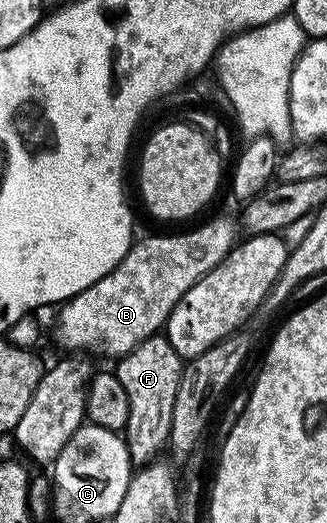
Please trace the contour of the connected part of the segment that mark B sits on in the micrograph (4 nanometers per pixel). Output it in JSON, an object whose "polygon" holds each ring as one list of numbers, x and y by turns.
{"polygon":[[210,219,203,227,194,227,191,231,182,231,179,235,150,235,147,239,139,238,137,242,131,246,129,253,116,264,110,272,104,277,100,277,100,281,96,281,92,285,88,285,88,289,84,289,78,295,73,295,71,299,61,304,58,315,58,343,62,347,67,347,70,353,90,353,86,351,99,351,102,355,114,355,113,357,121,357,127,355,132,349,136,349,136,345,140,345,140,341,144,341,148,337,159,334,165,328,168,317,172,313,174,306,180,301,180,297,184,297,184,293,188,293,188,289,192,289,194,282,200,277,212,270,216,265,220,265,220,261,224,261,224,257,228,257,228,253,236,245,236,240,240,235,240,227,237,222,234,223,230,219]]}

